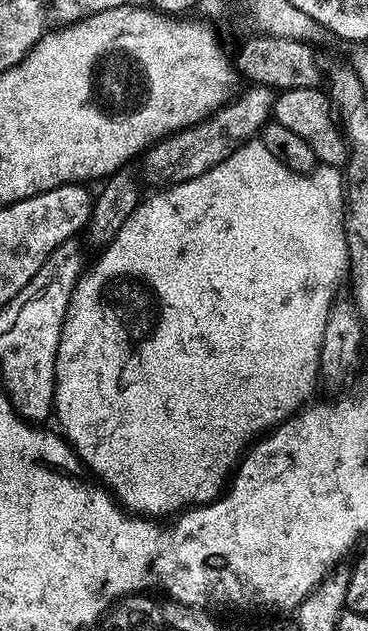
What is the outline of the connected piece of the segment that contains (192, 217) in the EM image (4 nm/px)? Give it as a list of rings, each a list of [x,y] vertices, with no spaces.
[[[250,140],[233,150],[215,168],[203,172],[203,176],[195,176],[195,180],[187,180],[178,186],[166,186],[158,189],[149,199],[138,201],[135,212],[127,216],[127,224],[119,228],[115,240],[111,240],[109,246],[100,251],[101,259],[93,266],[93,271],[84,273],[77,279],[77,285],[73,287],[73,295],[69,301],[69,307],[65,313],[65,322],[61,325],[61,339],[57,349],[57,363],[55,364],[55,385],[53,387],[53,400],[55,403],[55,419],[61,427],[60,433],[67,439],[68,445],[75,451],[82,463],[86,462],[99,477],[100,481],[111,491],[112,497],[126,511],[137,516],[148,516],[153,520],[161,520],[164,514],[176,515],[195,506],[204,506],[206,502],[212,502],[214,498],[222,497],[239,459],[246,453],[247,447],[254,440],[260,439],[266,432],[286,422],[288,418],[294,417],[310,401],[313,389],[319,386],[319,375],[321,372],[321,361],[319,352],[323,348],[323,332],[327,332],[327,318],[338,301],[337,289],[342,289],[349,273],[349,253],[347,252],[347,240],[345,239],[345,211],[347,203],[345,200],[345,183],[343,174],[336,166],[318,165],[312,172],[297,174],[291,168],[287,168],[259,140]]]

